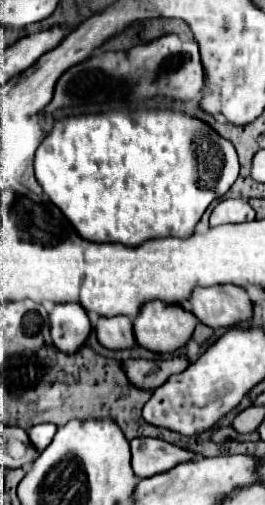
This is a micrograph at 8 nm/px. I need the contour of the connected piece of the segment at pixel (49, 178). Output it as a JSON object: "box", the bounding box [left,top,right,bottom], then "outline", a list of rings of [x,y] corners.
{"box":[34,108,238,246],"outline":[[[122,108],[122,110],[102,112],[102,114],[82,114],[82,116],[68,116],[68,118],[56,120],[54,128],[36,150],[34,170],[36,170],[36,180],[40,182],[44,194],[62,210],[62,214],[72,222],[72,226],[80,232],[80,236],[84,236],[90,242],[122,242],[126,246],[138,246],[150,238],[160,238],[160,236],[178,236],[178,238],[190,236],[194,226],[206,212],[206,208],[214,200],[224,196],[234,184],[234,180],[238,178],[238,154],[234,146],[226,138],[216,134],[216,130],[212,130],[206,122],[194,116],[188,116],[184,112],[176,112],[168,108],[158,108],[158,110],[156,108],[138,108],[138,110]]]}

